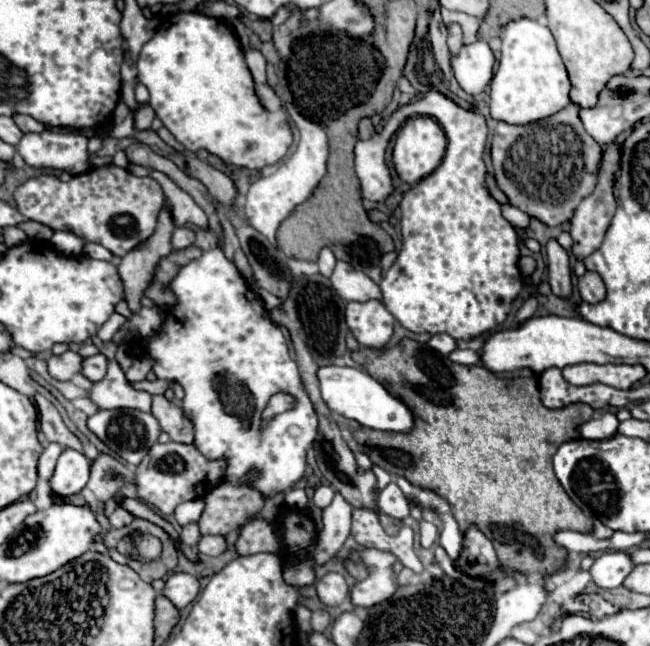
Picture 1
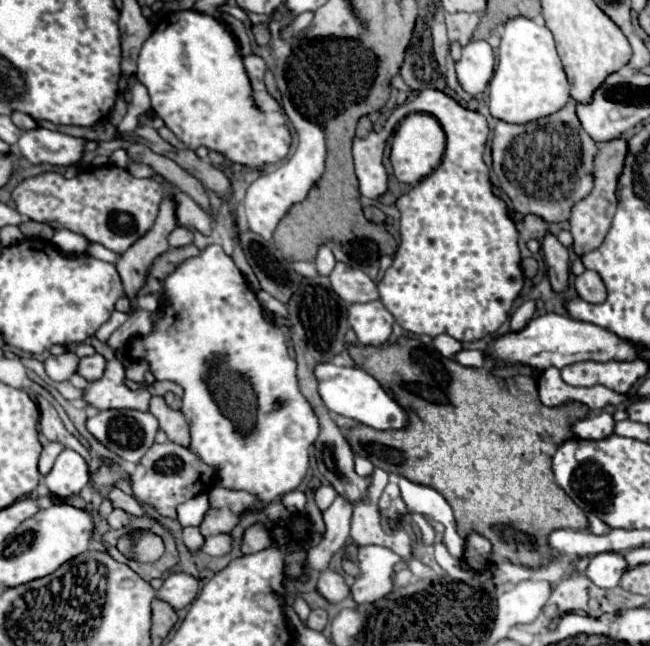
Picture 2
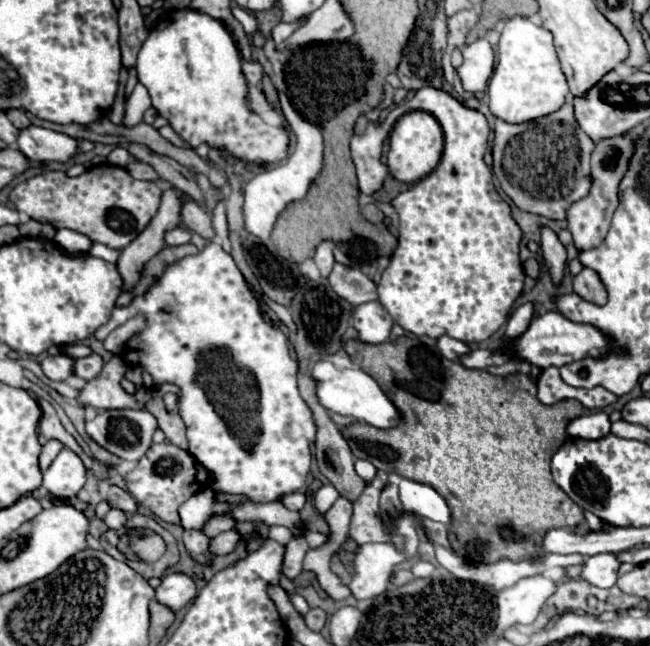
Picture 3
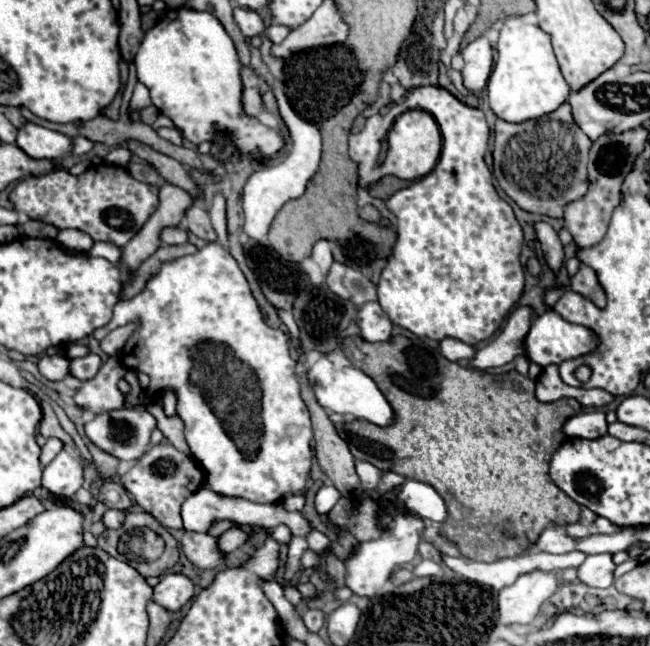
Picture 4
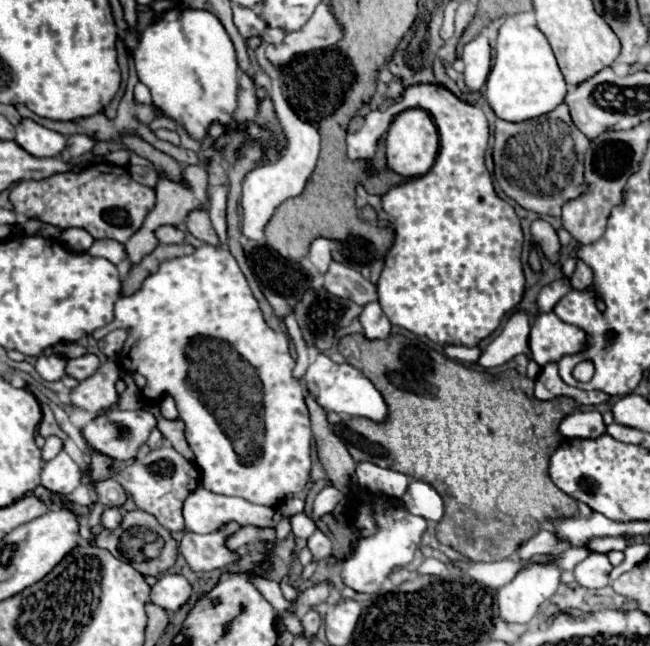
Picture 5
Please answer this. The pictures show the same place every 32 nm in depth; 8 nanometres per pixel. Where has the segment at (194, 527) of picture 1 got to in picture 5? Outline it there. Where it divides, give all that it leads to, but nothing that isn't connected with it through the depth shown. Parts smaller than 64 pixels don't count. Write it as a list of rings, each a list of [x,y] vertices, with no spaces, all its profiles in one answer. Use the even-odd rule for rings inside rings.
[[[230,522],[230,526],[226,526],[224,530],[218,530],[212,534],[184,532],[184,538],[180,542],[180,552],[184,554],[190,568],[196,572],[226,568],[238,556],[224,546],[224,540],[230,532],[234,532],[238,528],[240,528],[240,524]]]

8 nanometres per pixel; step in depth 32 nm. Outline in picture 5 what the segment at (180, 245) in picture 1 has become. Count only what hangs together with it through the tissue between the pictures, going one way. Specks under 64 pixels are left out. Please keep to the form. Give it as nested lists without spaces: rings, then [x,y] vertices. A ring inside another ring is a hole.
[[[162,226],[156,230],[156,236],[162,244],[182,244],[184,242],[184,232],[174,226]]]

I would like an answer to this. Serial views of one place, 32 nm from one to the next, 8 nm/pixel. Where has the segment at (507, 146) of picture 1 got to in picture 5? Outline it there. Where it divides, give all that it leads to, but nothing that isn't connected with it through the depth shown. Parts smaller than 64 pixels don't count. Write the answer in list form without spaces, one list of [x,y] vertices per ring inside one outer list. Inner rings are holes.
[[[560,104],[550,114],[518,124],[496,120],[494,138],[494,176],[504,194],[522,208],[536,214],[560,216],[562,206],[586,190],[584,158],[590,140],[572,122],[568,104]]]

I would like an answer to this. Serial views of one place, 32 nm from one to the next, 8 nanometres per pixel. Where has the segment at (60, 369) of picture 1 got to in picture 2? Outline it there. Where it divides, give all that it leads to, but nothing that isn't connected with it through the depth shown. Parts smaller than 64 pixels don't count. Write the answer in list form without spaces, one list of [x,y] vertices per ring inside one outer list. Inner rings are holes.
[[[64,352],[60,356],[50,356],[44,360],[44,366],[46,366],[46,372],[52,380],[60,382],[60,380],[68,380],[72,374],[78,372],[78,362],[80,358],[74,354],[74,352]]]

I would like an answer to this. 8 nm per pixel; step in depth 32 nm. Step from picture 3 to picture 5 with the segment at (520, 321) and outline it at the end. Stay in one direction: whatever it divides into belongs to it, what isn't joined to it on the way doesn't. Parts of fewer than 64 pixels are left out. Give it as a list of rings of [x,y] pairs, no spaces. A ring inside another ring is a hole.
[[[516,310],[508,318],[500,336],[496,336],[492,344],[482,348],[476,364],[482,368],[492,368],[492,366],[502,366],[510,362],[518,354],[530,354],[528,352],[528,332],[530,332],[530,318],[526,310]]]

